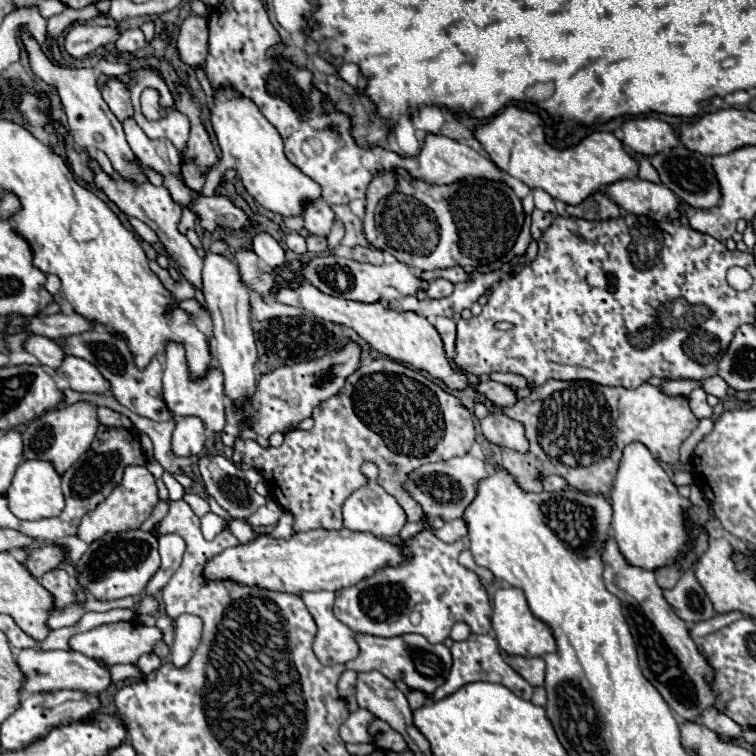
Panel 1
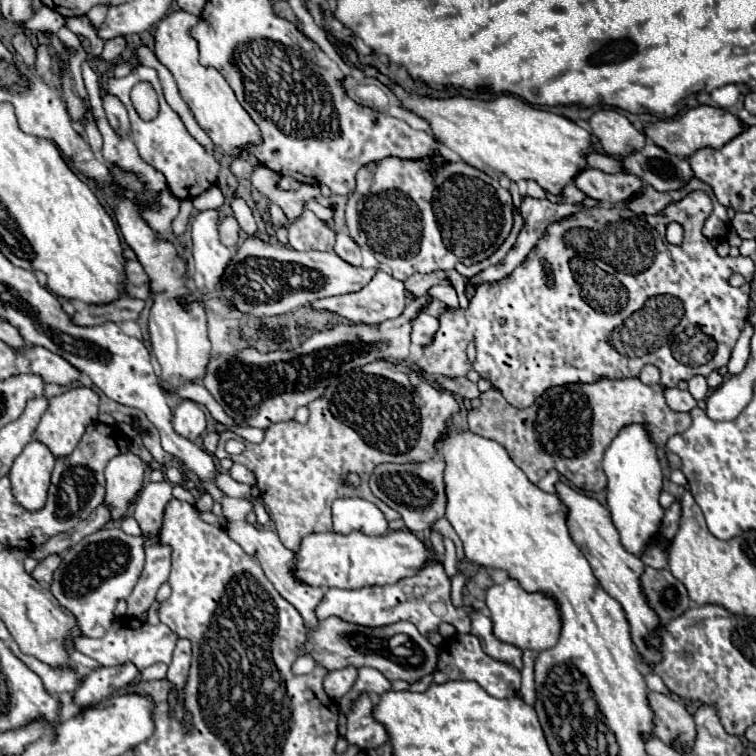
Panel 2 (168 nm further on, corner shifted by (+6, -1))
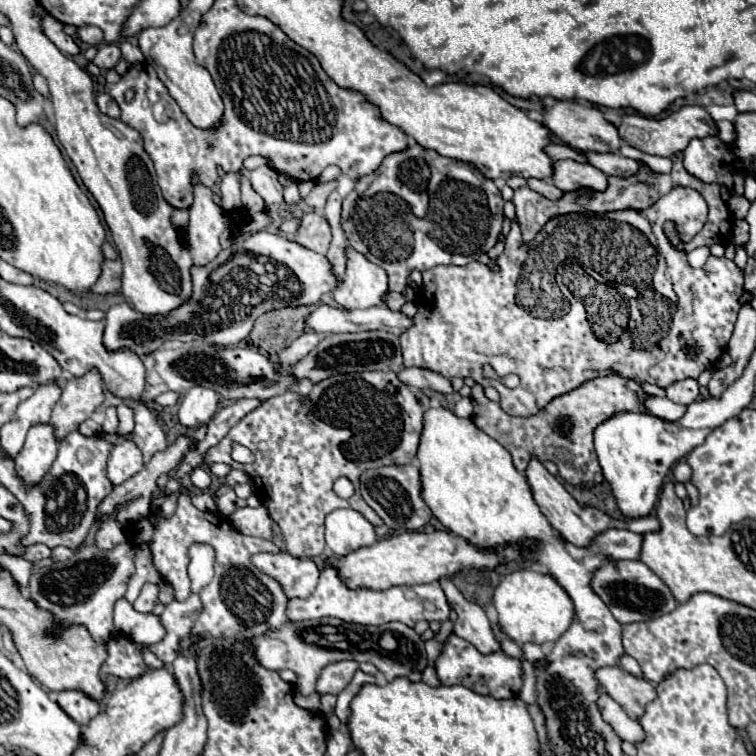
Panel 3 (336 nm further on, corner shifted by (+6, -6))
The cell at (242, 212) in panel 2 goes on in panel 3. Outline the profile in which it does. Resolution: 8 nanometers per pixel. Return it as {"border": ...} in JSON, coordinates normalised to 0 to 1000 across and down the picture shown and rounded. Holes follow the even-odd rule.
{"border":[[[298,228],[292,235],[292,275],[295,278],[321,275],[316,254],[316,233],[311,228]]]}

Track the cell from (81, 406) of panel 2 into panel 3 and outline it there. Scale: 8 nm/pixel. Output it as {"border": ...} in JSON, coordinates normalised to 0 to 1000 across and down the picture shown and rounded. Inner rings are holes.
{"border":[[[126,487],[91,503],[83,513],[81,529],[70,537],[67,548],[75,582],[86,579],[86,574],[94,569],[102,569],[104,561],[115,556],[136,529],[136,503]]]}

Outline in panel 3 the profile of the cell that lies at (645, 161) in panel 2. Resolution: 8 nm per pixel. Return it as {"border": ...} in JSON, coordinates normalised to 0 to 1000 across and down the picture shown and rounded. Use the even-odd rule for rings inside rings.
{"border":[[[771,201],[776,214],[787,222],[792,222],[800,230],[816,230],[816,233],[837,233],[843,228],[843,220],[848,220],[843,212],[827,209],[821,204],[811,201]]]}

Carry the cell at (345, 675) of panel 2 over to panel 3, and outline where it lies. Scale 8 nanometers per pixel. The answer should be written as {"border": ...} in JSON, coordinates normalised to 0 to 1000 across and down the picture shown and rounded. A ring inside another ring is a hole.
{"border":[[[451,873],[451,876],[433,878],[425,886],[425,894],[419,899],[419,915],[448,918],[462,905],[462,897],[467,897],[472,884],[475,884],[475,876],[467,876],[467,873]]]}

